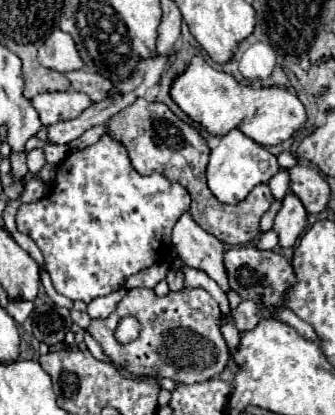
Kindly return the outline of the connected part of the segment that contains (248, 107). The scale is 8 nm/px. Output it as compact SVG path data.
M192 58L192 64L188 70L178 76L172 84L172 100L194 120L198 122L206 132L210 134L226 134L232 128L240 128L248 138L252 138L260 146L278 146L284 140L288 140L296 130L300 130L306 124L306 110L298 96L286 88L254 88L254 86L242 86L238 84L230 74L210 68L202 58Z

